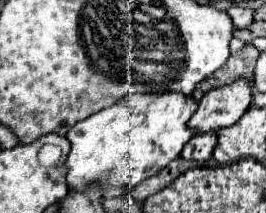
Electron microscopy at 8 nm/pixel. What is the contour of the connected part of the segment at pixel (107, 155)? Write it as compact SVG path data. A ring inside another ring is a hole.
M166 92L166 94L128 94L126 98L122 98L114 106L108 106L108 108L92 114L92 116L88 116L86 120L76 122L70 128L70 132L66 134L70 144L72 144L72 150L70 150L68 160L66 160L68 188L76 190L76 192L84 192L92 184L100 184L102 188L112 188L112 186L134 188L140 182L144 182L146 178L158 174L174 158L178 158L184 144L194 136L194 132L186 124L190 120L190 116L194 114L196 106L198 104L196 104L194 98L186 98L186 96L174 94L174 92Z

